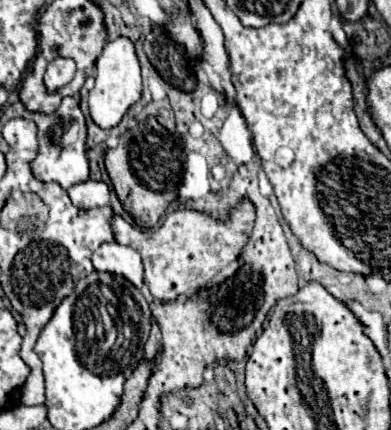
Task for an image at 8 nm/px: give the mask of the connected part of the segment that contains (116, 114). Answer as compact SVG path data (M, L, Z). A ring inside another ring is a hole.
M116 38L104 46L104 52L96 60L96 86L90 90L90 116L108 130L122 122L124 114L142 98L142 76L134 44L128 38Z

